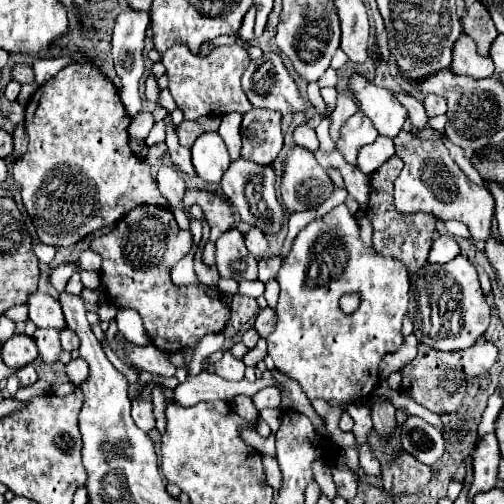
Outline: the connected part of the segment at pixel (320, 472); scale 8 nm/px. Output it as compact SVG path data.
M316 461L316 463L314 463L314 479L316 479L316 483L320 485L322 493L324 493L330 501L334 501L334 497L336 497L336 485L334 485L334 481L332 481L330 467L328 467L324 461Z

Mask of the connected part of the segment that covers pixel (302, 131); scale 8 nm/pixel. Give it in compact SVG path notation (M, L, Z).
M308 125L296 127L296 131L294 131L294 141L296 141L296 145L306 147L306 149L310 149L310 151L318 151L318 147L320 147L320 141L318 141L318 137L316 137L316 131L314 131L312 127L308 127Z

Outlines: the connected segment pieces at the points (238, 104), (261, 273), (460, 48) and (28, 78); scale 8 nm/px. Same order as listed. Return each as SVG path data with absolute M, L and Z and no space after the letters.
M238 39L232 45L216 47L206 59L194 55L184 44L174 44L160 59L168 73L168 89L176 101L176 105L184 111L184 119L200 119L204 115L226 115L232 111L248 113L252 103L244 97L242 91L242 75L250 65L250 55L246 45Z
M281 256L273 257L270 259L262 259L258 263L258 279L266 284L268 280L276 278L281 264Z
M462 33L452 47L452 65L450 69L456 75L468 75L472 79L486 79L494 73L494 63L488 57L478 55L476 43L470 35Z
M16 65L14 71L12 71L12 79L20 81L22 85L24 83L34 83L34 71L30 65Z

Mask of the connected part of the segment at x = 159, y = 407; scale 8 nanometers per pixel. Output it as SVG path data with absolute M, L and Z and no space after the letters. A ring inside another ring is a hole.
M163 386L154 387L151 393L156 428L160 434L164 433L166 427L165 409L167 402L163 393L163 388Z

